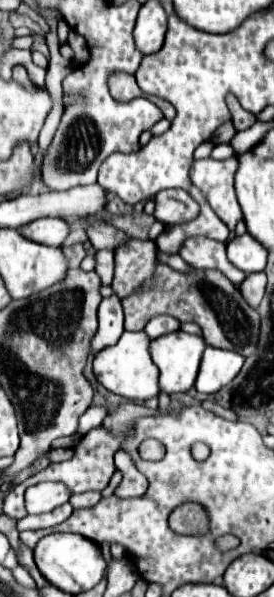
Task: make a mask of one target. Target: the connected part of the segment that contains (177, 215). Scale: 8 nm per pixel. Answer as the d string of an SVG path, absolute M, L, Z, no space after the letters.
M165 189L155 197L153 217L167 225L179 225L199 215L199 203L183 189Z

